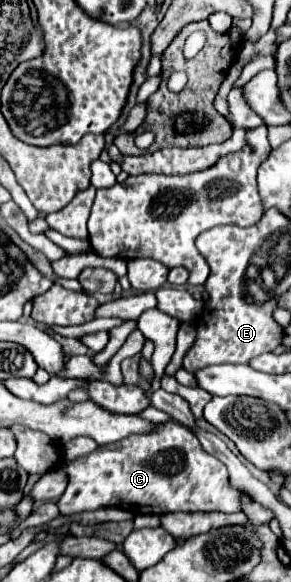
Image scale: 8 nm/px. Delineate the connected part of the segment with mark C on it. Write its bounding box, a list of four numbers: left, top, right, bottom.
[57,422,239,514]

